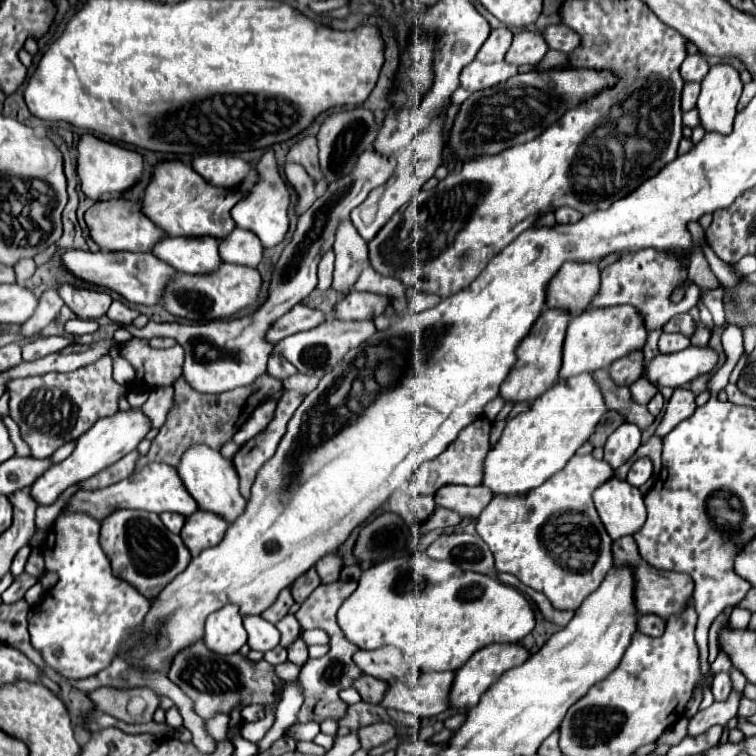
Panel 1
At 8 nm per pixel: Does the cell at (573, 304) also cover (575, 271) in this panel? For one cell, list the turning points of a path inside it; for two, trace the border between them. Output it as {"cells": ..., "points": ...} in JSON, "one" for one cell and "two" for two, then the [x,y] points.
{"cells":"one","points":[[569,286]]}

